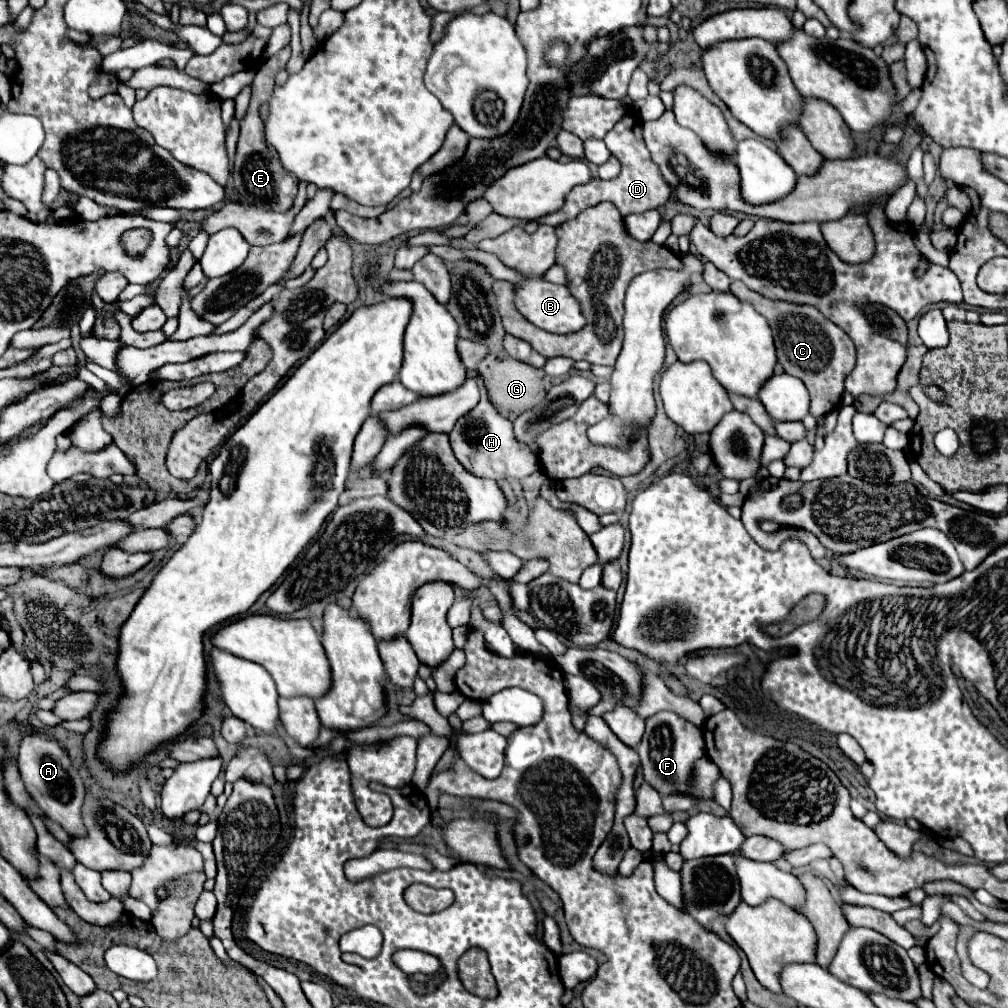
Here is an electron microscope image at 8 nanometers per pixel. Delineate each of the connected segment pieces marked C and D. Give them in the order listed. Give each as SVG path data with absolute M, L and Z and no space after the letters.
M732 282L730 292L742 302L750 302L756 312L760 312L770 322L778 362L790 376L800 378L810 392L810 414L814 418L822 418L828 412L840 408L844 394L844 378L852 372L856 364L856 350L848 334L844 334L836 324L822 316L814 306L768 300L740 282Z
M628 110L624 114L624 118L616 122L616 126L604 136L604 142L606 142L608 150L622 164L620 176L614 178L614 180L608 180L608 182L603 182L599 178L592 178L588 184L572 188L572 192L566 196L564 208L558 210L558 212L554 212L554 214L542 216L538 220L540 224L558 226L558 224L562 224L562 222L578 216L584 208L594 206L594 204L604 202L604 200L616 204L616 208L620 210L620 214L628 216L628 214L638 214L638 212L644 212L644 210L658 208L658 206L662 206L670 198L670 188L666 186L664 178L660 176L660 170L656 168L656 164L650 158L650 152L648 152L648 148L644 144L644 136L642 136L642 122L640 122L640 116L634 110Z

